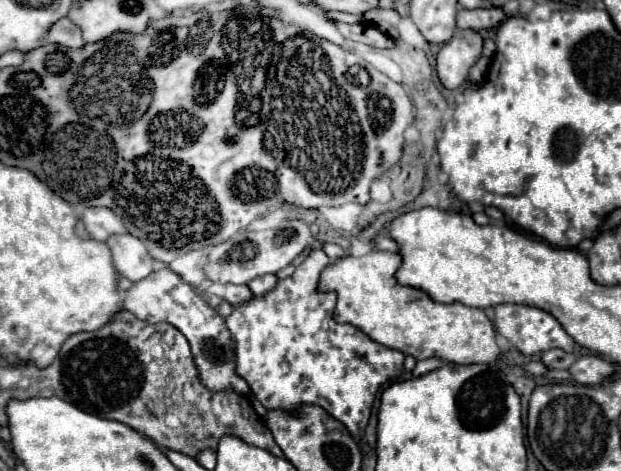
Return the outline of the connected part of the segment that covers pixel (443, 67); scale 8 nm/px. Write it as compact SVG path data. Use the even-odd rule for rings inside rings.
M457 30L437 54L437 74L447 90L457 90L467 82L471 66L481 58L483 38L475 30Z

